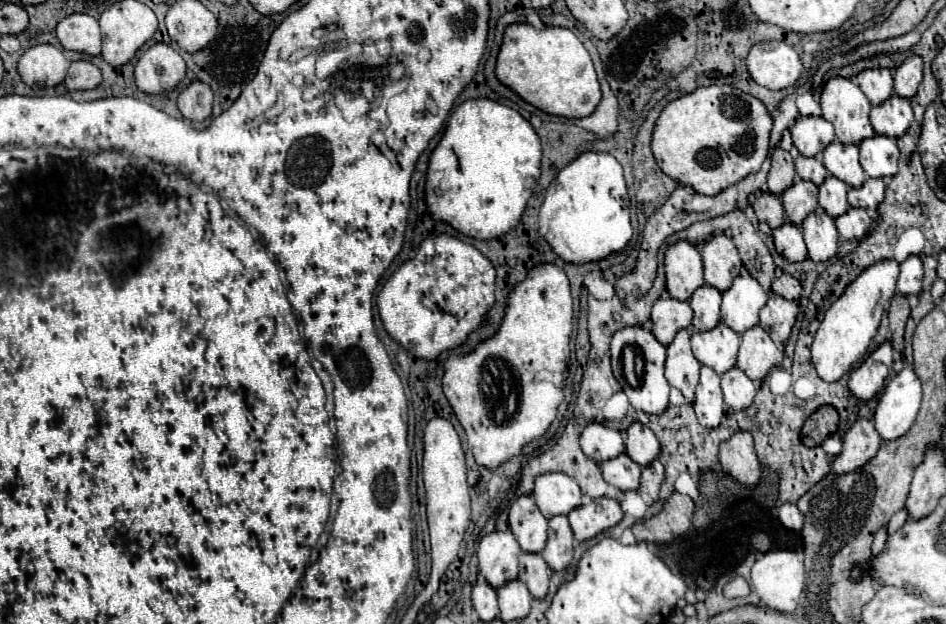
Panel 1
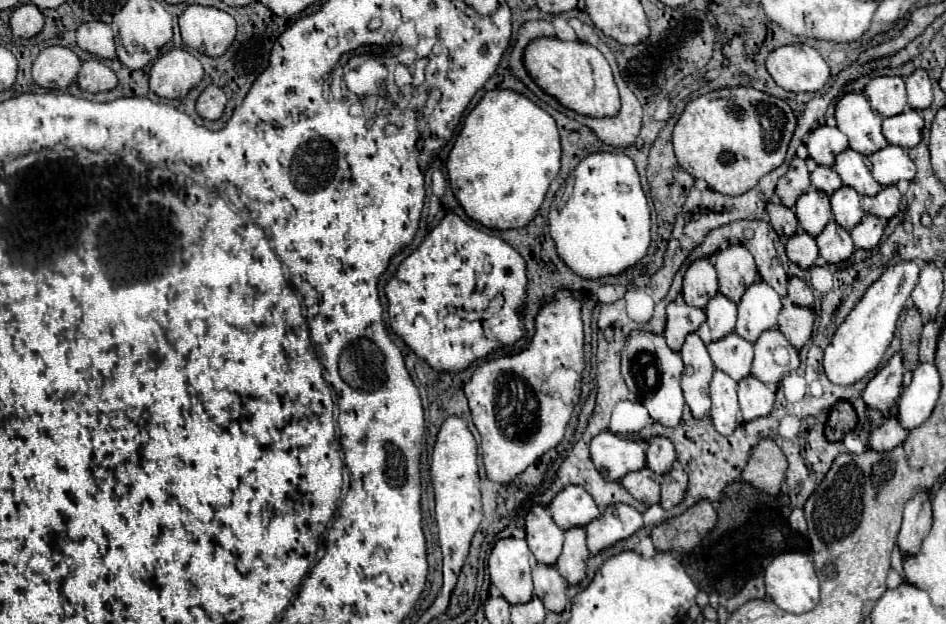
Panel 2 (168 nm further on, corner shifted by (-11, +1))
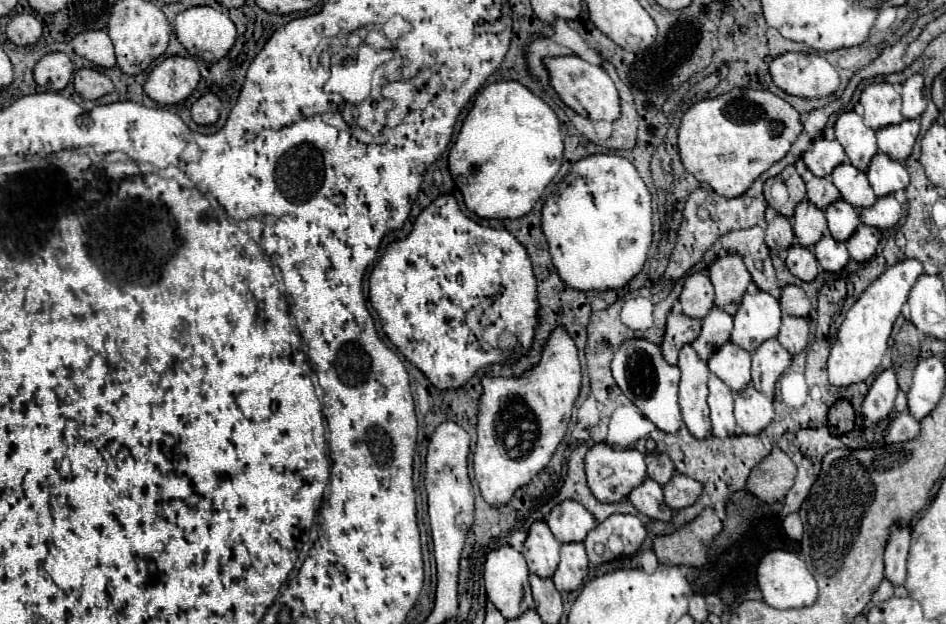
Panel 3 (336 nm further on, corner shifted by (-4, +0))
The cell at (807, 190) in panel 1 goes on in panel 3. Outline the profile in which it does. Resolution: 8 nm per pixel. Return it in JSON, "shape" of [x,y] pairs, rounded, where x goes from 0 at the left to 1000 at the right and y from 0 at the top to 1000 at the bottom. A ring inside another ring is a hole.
{"shape":[[[851,319],[840,332],[838,367],[845,393],[859,396],[862,386],[866,386],[866,380],[870,380],[874,370],[872,341]]]}

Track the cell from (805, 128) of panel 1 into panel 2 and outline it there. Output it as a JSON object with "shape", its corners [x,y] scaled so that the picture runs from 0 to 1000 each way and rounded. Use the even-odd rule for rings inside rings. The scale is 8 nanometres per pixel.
{"shape":[[[865,202],[856,212],[852,237],[863,263],[879,266],[884,247],[896,237],[896,221],[886,208],[886,202]]]}

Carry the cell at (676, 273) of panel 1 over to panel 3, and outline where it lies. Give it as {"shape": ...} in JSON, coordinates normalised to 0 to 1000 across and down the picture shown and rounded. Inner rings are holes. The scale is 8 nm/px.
{"shape":[[[745,434],[733,438],[724,447],[722,470],[718,476],[722,502],[733,511],[743,511],[754,495],[754,457]]]}

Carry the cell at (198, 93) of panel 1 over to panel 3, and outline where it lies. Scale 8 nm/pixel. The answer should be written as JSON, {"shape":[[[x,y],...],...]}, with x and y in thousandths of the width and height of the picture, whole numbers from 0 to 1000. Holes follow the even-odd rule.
{"shape":[[[217,149],[204,165],[202,188],[210,200],[225,200],[232,191],[232,175],[234,175],[232,155],[225,149]]]}

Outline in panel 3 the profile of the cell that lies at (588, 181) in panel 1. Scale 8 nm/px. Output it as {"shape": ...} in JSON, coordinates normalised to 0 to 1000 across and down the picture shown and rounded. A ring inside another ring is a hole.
{"shape":[[[637,245],[612,255],[601,280],[574,329],[574,373],[580,389],[585,425],[595,454],[610,466],[642,466],[663,457],[682,425],[690,386],[688,309],[669,261],[656,248]]]}

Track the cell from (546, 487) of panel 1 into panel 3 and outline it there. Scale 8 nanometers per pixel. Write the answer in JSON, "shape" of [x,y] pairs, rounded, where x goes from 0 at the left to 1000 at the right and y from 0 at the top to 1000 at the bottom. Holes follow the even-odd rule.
{"shape":[[[595,803],[580,822],[578,841],[591,870],[612,870],[618,867],[631,835],[610,803]]]}

